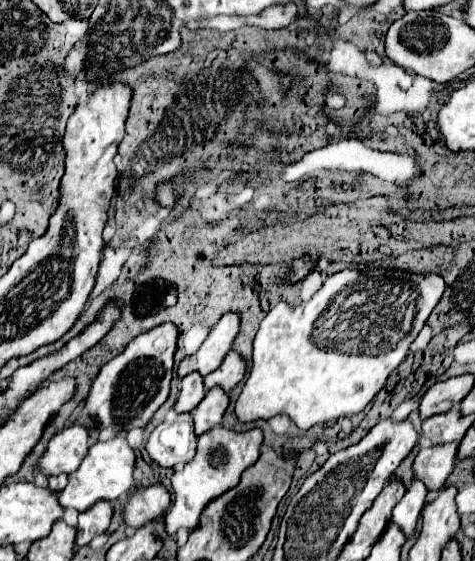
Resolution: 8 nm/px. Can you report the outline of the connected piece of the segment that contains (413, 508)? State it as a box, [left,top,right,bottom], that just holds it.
[391,478,427,540]

